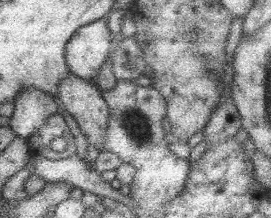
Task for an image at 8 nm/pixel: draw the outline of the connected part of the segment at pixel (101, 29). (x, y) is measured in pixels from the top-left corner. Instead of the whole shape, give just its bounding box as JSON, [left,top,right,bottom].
[64,18,112,79]

